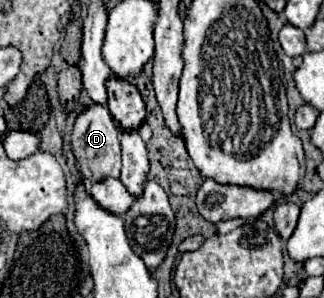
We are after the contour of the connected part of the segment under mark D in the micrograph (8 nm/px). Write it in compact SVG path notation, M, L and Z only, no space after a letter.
M92 104L88 110L76 116L76 124L72 130L70 146L74 160L78 164L78 170L82 178L90 182L102 182L106 178L120 178L120 168L122 168L122 156L120 156L120 130L116 122L112 120L108 108L100 104Z

